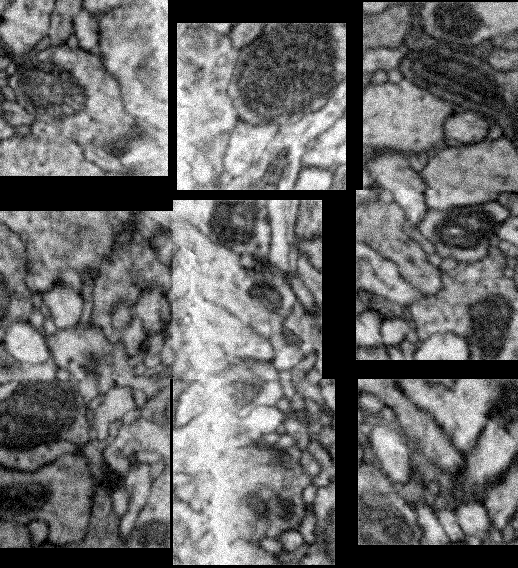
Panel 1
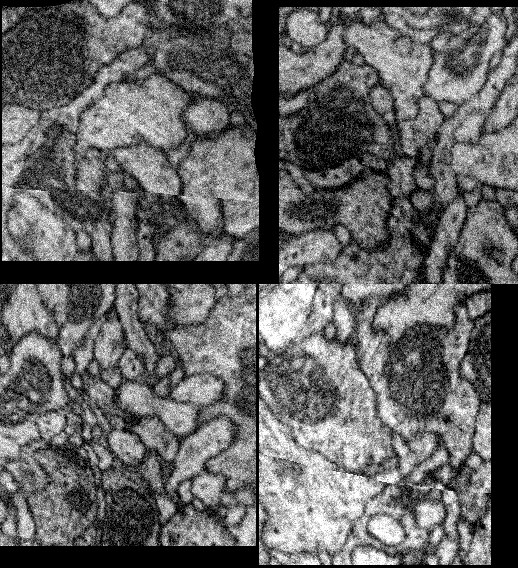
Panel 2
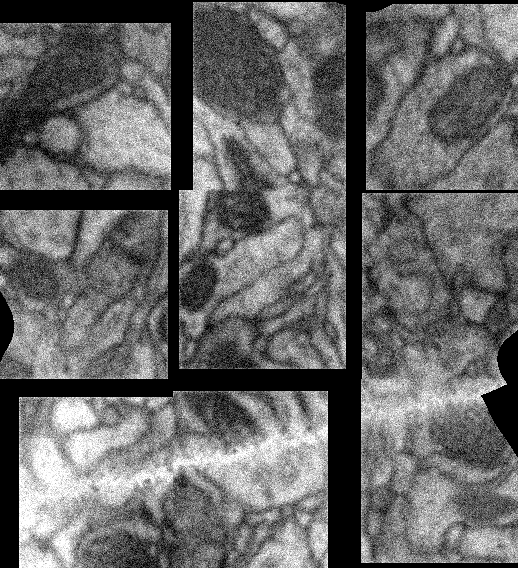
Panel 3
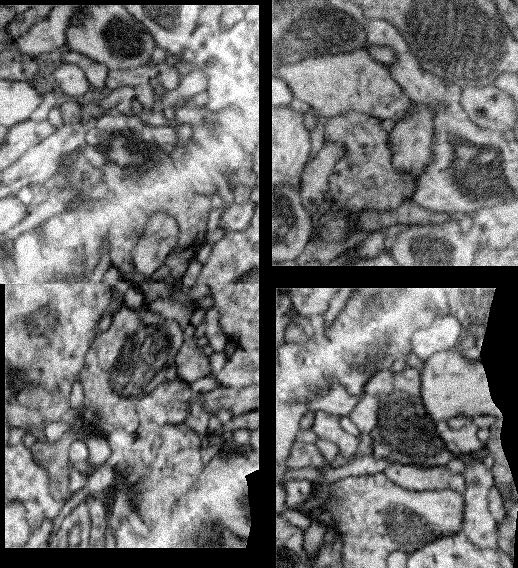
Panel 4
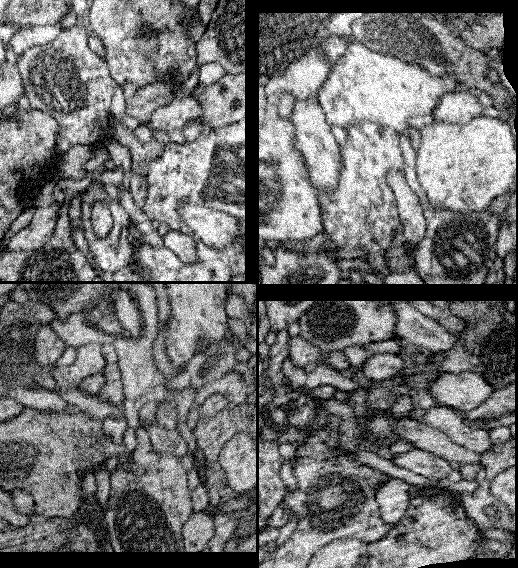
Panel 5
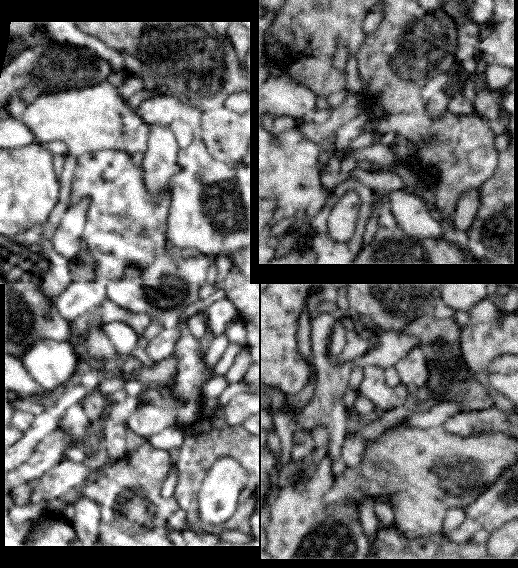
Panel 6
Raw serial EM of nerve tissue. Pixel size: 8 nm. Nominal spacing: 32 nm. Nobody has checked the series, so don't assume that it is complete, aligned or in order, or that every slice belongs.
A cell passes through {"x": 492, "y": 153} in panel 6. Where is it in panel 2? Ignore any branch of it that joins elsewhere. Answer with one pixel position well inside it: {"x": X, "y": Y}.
{"x": 316, "y": 493}

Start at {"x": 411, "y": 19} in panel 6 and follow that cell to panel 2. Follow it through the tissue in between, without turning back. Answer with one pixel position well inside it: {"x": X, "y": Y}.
{"x": 317, "y": 389}

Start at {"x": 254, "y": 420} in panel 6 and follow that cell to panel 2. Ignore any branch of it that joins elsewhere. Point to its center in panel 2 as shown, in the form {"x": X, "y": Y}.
{"x": 30, "y": 476}

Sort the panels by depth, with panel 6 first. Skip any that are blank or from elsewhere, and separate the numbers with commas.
6, 5, 4, 1, 3, 2

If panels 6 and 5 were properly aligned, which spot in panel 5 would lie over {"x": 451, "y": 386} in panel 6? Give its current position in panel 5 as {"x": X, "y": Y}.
{"x": 6, "y": 368}

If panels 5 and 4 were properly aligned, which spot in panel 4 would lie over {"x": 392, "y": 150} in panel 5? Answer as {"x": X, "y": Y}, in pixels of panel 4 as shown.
{"x": 333, "y": 131}

